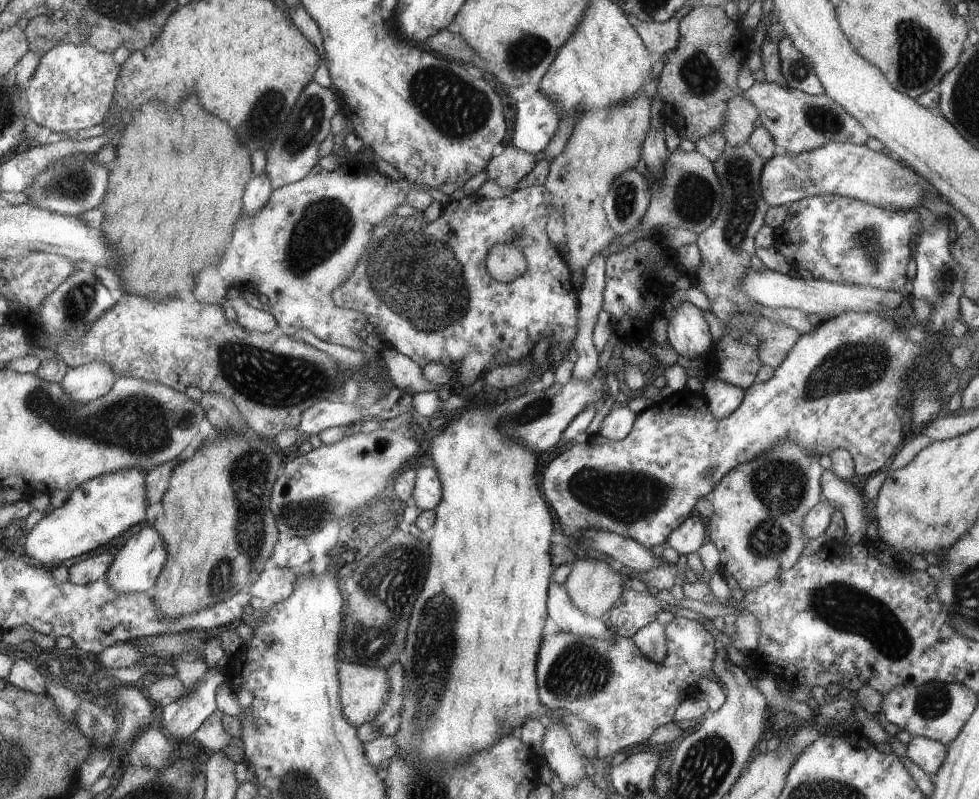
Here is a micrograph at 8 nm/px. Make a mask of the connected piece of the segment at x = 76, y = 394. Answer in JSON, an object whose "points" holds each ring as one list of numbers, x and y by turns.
{"points":[[94,361,70,367,61,386,74,402,87,405,110,392,119,376,106,364]]}

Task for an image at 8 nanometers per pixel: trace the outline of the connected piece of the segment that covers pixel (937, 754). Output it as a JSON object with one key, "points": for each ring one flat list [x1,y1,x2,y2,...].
{"points":[[912,737,907,745,907,759,916,763,931,778,936,777,945,762,947,745,926,737]]}

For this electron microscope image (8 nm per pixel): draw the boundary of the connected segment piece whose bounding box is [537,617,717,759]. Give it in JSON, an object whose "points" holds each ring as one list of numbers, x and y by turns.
{"points":[[674,617,666,627,668,651,661,663,651,661,648,654,640,650,632,637,606,635,594,638,558,630,545,636,545,642,537,658,537,678,542,704,552,710,568,710,597,731,597,759,614,757,636,744,646,742,656,728,674,720,676,708,684,702,688,690,696,690,703,679,712,676,712,660,717,658,714,637,698,621,685,617]]}

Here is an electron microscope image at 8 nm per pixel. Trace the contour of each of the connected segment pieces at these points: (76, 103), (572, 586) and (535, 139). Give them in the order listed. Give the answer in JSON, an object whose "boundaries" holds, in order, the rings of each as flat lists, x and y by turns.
{"boundaries":[[[62,43,53,46,49,52,41,56,35,75,29,80,24,90,27,105,27,116,36,124,46,126,52,132,70,133,92,128,105,122,116,90,116,80,120,76,121,66,113,60,112,53,103,53,90,45,74,45]],[[581,555,563,582,575,607,595,619,602,618,617,603,622,584,620,576,606,564,598,564,596,576,596,560,582,560]],[[539,90,528,100,516,103,516,122,510,144,536,155,544,151,559,124,557,103]]]}

